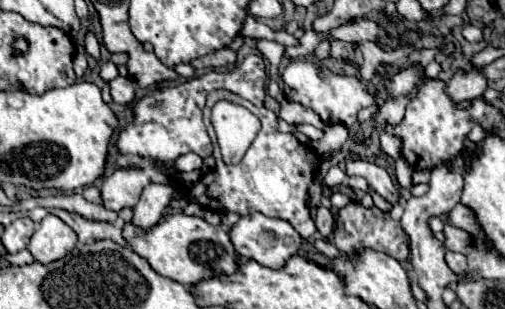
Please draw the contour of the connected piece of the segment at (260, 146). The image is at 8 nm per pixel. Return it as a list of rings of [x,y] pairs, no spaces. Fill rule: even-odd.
[[[217,89],[207,95],[207,105],[203,109],[203,121],[205,121],[205,127],[207,127],[211,143],[213,143],[213,157],[217,159],[217,167],[209,175],[205,175],[201,181],[197,181],[193,187],[189,187],[185,193],[177,193],[171,199],[169,207],[183,209],[189,203],[197,203],[197,205],[217,211],[217,213],[221,209],[225,209],[225,211],[233,211],[241,217],[259,211],[265,217],[277,217],[277,219],[289,221],[303,239],[313,237],[313,233],[317,229],[315,229],[315,223],[309,215],[307,189],[313,183],[315,171],[319,167],[319,155],[315,155],[311,149],[307,149],[303,143],[299,143],[291,133],[279,133],[277,131],[277,115],[273,111],[269,111],[265,107],[255,107],[249,101],[243,101],[241,97],[235,97],[235,93],[225,91],[225,89]],[[223,99],[249,109],[261,121],[261,131],[257,133],[255,141],[247,149],[245,159],[237,165],[223,163],[219,147],[217,147],[215,131],[213,131],[213,125],[209,119],[213,105]]]

